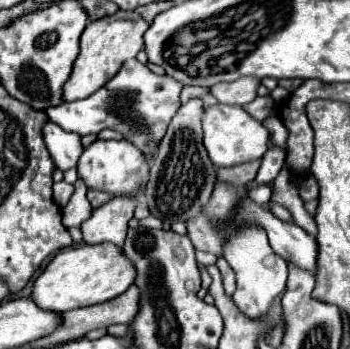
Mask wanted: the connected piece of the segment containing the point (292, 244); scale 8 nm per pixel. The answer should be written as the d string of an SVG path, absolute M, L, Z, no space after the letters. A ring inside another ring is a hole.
M249 197L243 199L237 211L237 223L257 223L267 231L269 245L287 263L297 265L309 273L317 271L317 241L313 235L303 231L293 223L283 223L273 213L265 211L261 205L253 203Z

